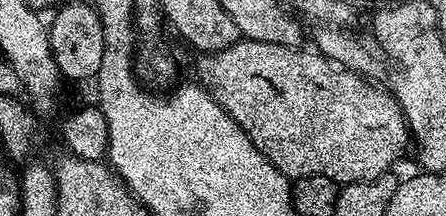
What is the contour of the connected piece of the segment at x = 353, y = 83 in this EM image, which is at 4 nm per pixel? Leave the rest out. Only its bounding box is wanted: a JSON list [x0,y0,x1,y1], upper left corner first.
[198,38,412,186]

